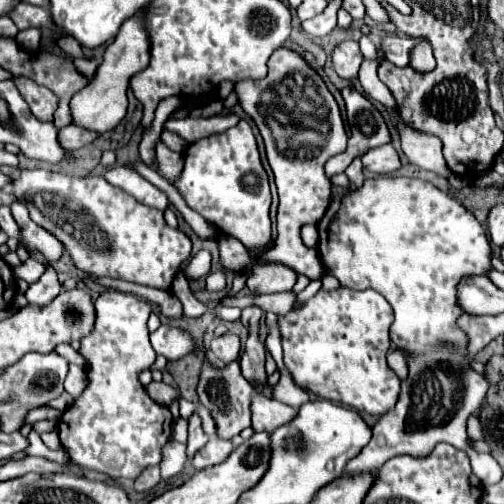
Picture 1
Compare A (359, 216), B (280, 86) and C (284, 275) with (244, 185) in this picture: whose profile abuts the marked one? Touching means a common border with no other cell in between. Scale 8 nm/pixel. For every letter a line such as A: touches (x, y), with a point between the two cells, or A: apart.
A: apart
B: touches (235, 238)
C: apart

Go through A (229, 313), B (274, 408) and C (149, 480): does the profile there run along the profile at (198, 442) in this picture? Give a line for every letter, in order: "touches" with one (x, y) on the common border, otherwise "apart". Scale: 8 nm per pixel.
A: apart
B: apart
C: apart

